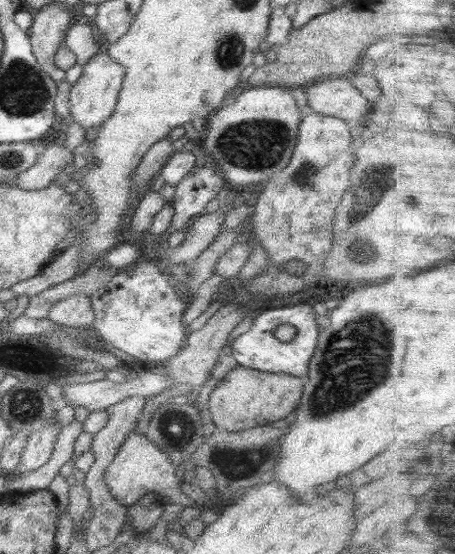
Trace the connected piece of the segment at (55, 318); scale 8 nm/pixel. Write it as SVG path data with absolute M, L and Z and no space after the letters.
M88 294L68 296L56 302L48 312L48 319L64 327L91 329L94 318L91 298L88 298Z

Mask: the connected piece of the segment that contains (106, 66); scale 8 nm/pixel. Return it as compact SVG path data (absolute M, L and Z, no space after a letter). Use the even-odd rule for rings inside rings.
M103 50L96 53L93 58L83 65L80 78L72 85L69 93L69 122L80 124L86 132L90 128L100 126L105 120L108 120L114 113L118 94L122 88L124 80L124 66L120 66L118 62L114 62L114 58L110 58Z

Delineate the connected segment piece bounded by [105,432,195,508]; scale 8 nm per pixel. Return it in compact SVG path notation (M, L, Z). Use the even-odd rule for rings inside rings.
M133 432L123 442L113 462L107 467L105 481L110 493L118 499L119 504L126 508L136 505L140 498L151 492L160 492L164 496L169 496L174 505L182 505L185 508L191 507L195 504L194 500L180 489L180 482L176 478L178 469L173 464L171 457L157 448L142 432Z

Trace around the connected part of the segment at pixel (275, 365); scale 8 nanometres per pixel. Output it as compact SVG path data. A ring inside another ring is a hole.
M310 306L278 307L274 310L266 310L258 318L254 318L252 327L247 332L231 340L231 355L234 356L238 365L246 368L306 377L309 362L314 356L318 336L322 329L318 324L322 324L322 320L324 320L324 318L320 318L320 316L316 318L316 316L318 314ZM280 324L291 324L297 328L296 336L291 341L281 342L275 337L274 333Z

